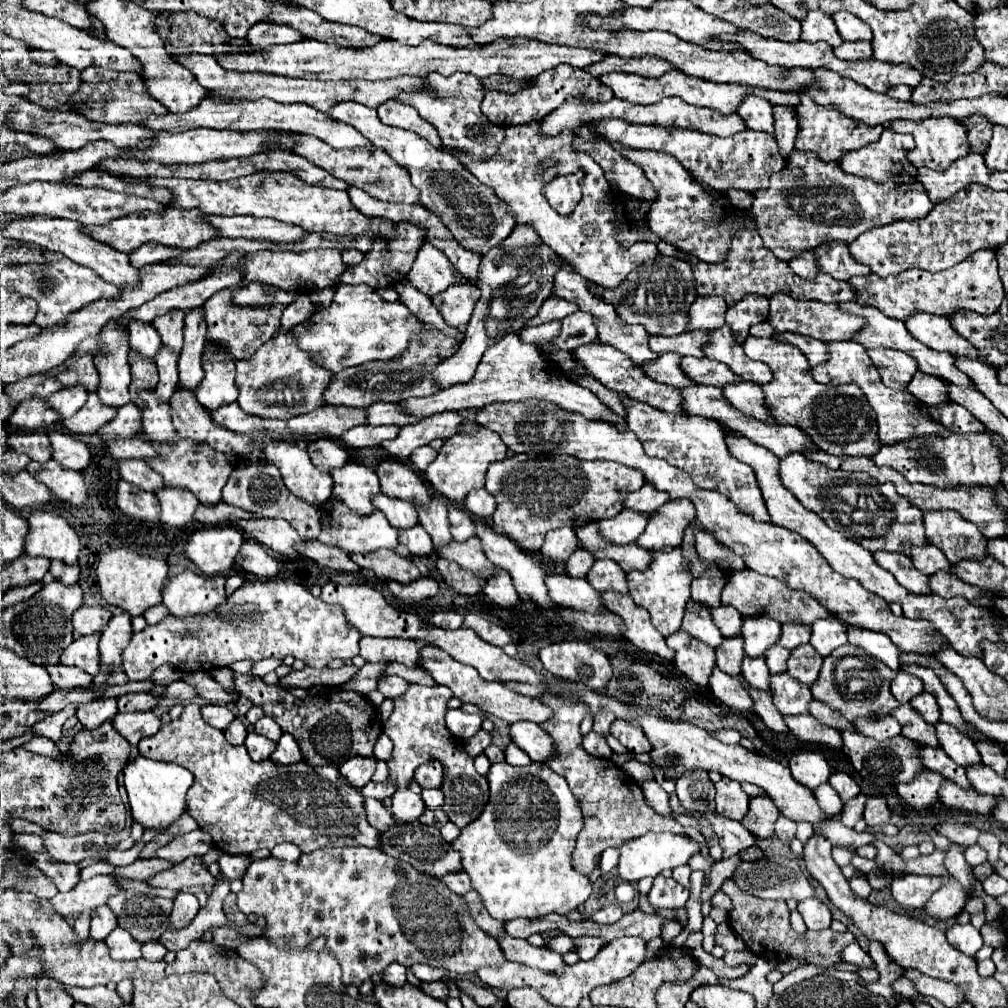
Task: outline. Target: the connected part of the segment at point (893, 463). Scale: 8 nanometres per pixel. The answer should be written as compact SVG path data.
M988 432L950 434L946 438L914 436L896 444L882 444L872 460L878 466L890 466L902 472L910 482L930 484L936 488L950 488L958 484L992 486L1000 482L1000 460L996 460L996 452L992 452L992 440L988 440Z

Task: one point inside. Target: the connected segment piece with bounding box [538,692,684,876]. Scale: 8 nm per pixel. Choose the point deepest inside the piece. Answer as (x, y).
(613, 806)

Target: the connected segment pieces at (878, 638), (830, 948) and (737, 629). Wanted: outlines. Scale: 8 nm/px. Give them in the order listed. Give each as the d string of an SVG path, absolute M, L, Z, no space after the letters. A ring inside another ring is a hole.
M848 628L848 642L854 646L860 646L868 656L880 660L890 670L894 670L894 672L900 670L900 660L896 656L898 648L896 648L896 644L892 644L892 640L888 640L888 636L870 632L870 630L862 630L862 628Z
M726 880L722 884L722 890L732 898L734 910L730 912L730 928L744 940L746 948L750 952L754 952L758 958L766 958L766 960L776 960L782 962L786 958L798 958L798 956L806 956L808 962L816 964L816 966L832 966L836 962L840 962L840 952L844 950L844 946L856 942L856 936L852 932L844 932L838 934L834 930L820 930L820 932L812 932L806 930L804 934L798 934L792 930L790 926L790 916L788 916L788 906L784 900L764 900L764 898L756 898L744 890L740 890L732 880Z
M716 608L712 610L712 620L720 628L724 638L736 638L742 632L742 616L734 608Z

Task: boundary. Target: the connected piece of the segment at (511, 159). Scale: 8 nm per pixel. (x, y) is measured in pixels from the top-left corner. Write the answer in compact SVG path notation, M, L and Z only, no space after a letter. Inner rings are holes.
M538 122L524 124L524 126L508 126L506 136L492 158L478 160L468 152L446 148L454 154L464 168L468 168L482 184L490 186L500 200L506 200L510 212L516 216L518 224L532 224L546 246L550 246L566 264L570 264L578 274L586 280L602 286L602 288L618 288L624 278L640 266L644 260L656 258L658 248L652 242L636 242L630 248L624 248L616 240L616 222L608 220L608 202L612 202L612 190L604 178L602 168L586 154L576 152L568 144L568 132L548 140L542 138L538 132ZM544 156L556 156L560 164L546 172L540 172L536 164L544 160ZM580 174L580 188L582 200L574 208L572 214L562 216L558 214L542 194L542 188L552 182L556 176Z

